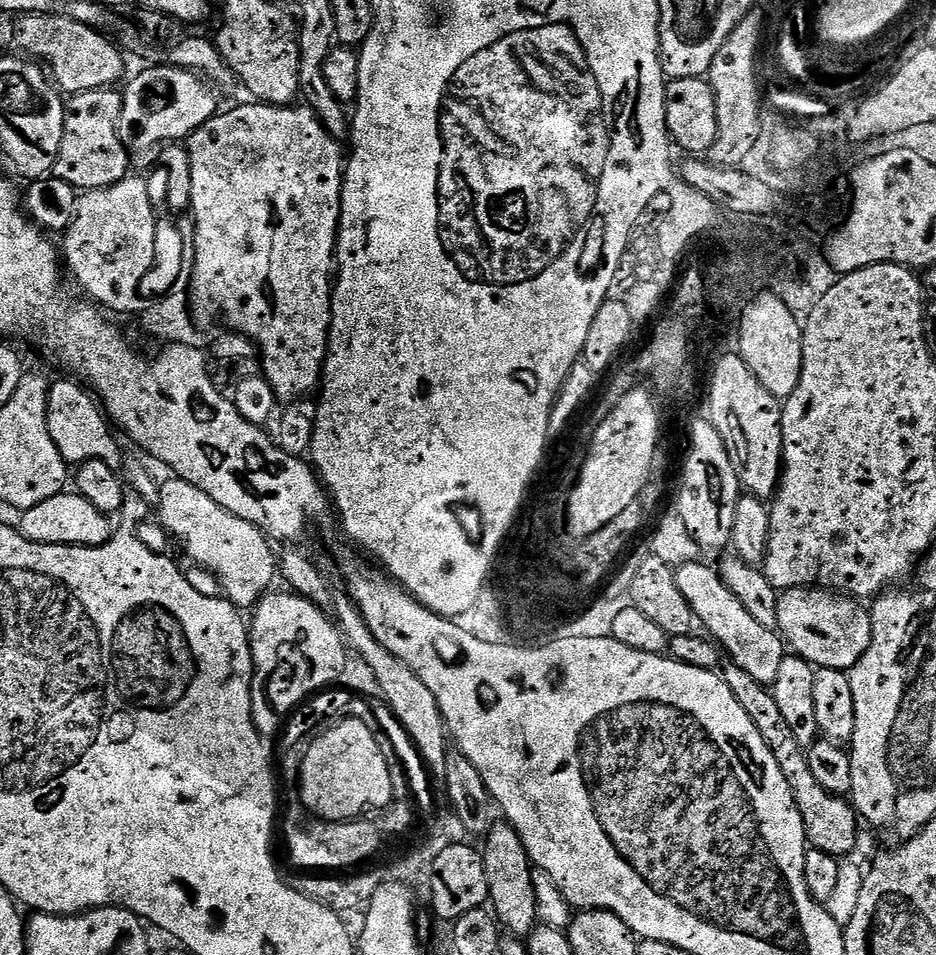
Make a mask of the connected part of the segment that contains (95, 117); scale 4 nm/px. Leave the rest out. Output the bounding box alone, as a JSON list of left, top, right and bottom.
[54,87,130,192]

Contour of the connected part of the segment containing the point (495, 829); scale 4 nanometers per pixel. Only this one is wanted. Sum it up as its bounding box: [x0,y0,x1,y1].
[482,822,538,938]

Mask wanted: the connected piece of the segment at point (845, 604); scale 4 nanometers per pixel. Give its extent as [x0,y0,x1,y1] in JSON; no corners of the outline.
[778,588,872,670]

